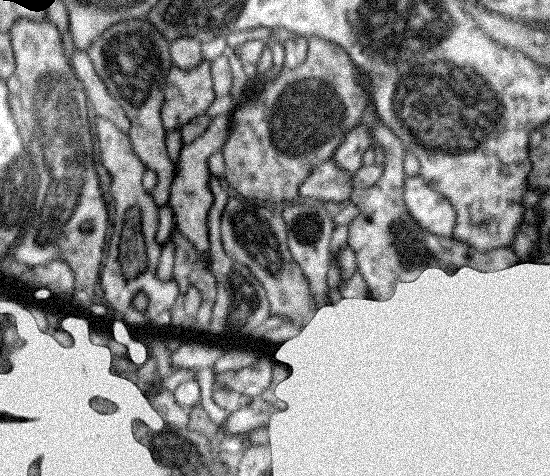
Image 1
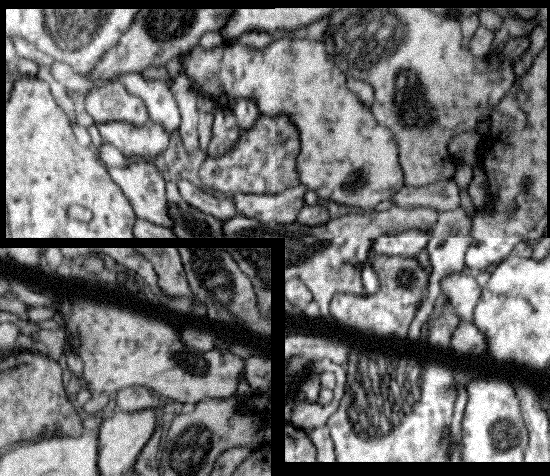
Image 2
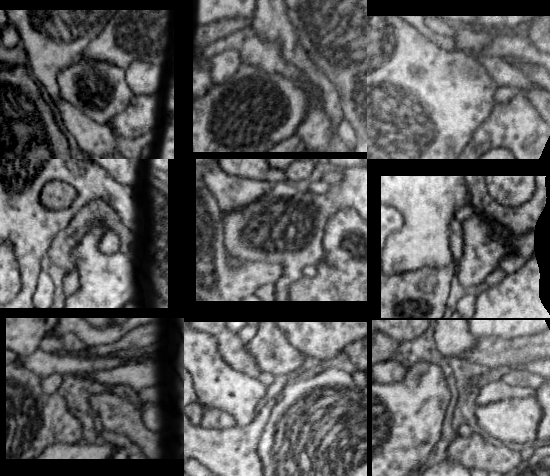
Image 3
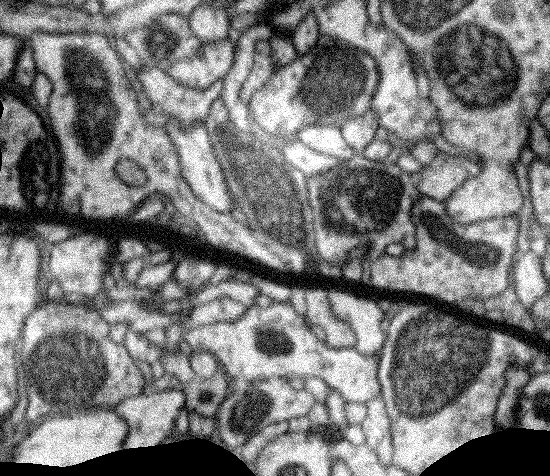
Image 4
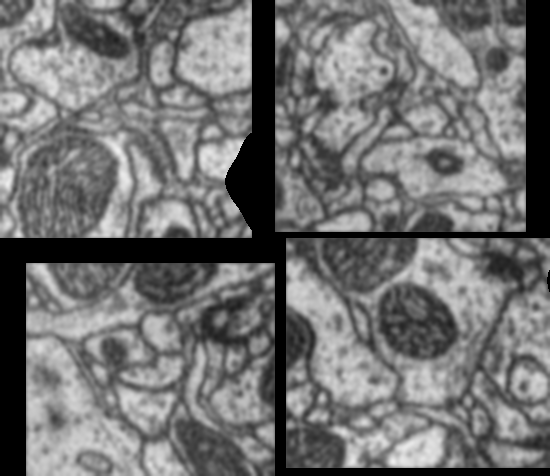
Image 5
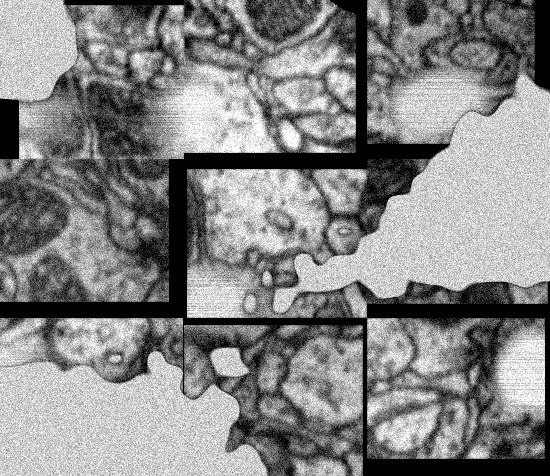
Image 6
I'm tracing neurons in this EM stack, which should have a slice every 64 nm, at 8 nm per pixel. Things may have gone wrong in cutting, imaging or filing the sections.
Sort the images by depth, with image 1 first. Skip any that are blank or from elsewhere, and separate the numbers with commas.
1, 3, 4, 5, 6, 2

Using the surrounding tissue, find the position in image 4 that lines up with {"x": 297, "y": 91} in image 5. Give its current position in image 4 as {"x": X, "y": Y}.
{"x": 120, "y": 257}

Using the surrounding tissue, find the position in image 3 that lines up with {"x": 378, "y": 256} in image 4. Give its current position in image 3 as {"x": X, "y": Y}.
{"x": 292, "y": 277}

